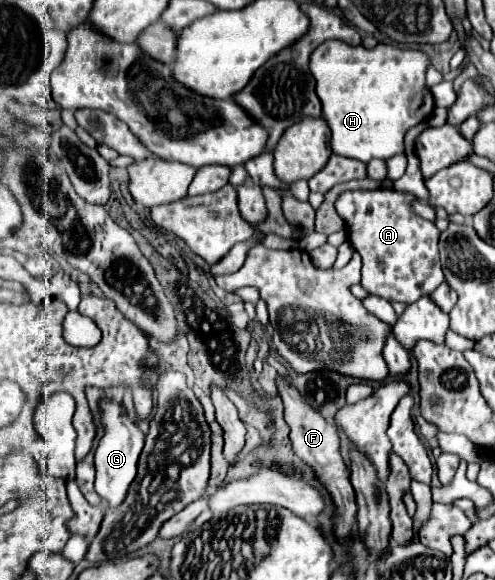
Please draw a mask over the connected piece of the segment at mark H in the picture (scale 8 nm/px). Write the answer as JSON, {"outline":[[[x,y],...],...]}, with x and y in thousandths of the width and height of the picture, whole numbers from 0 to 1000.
{"outline":[[[661,69],[640,79],[628,93],[628,128],[640,138],[640,166],[653,179],[653,207],[669,221],[669,259],[685,269],[745,279],[754,272],[786,276],[790,269],[814,262],[818,228],[855,210],[875,193],[875,166],[859,145],[859,117],[867,97],[851,86],[818,86],[790,76],[762,76],[741,86],[729,76],[705,79],[685,69]]]}

